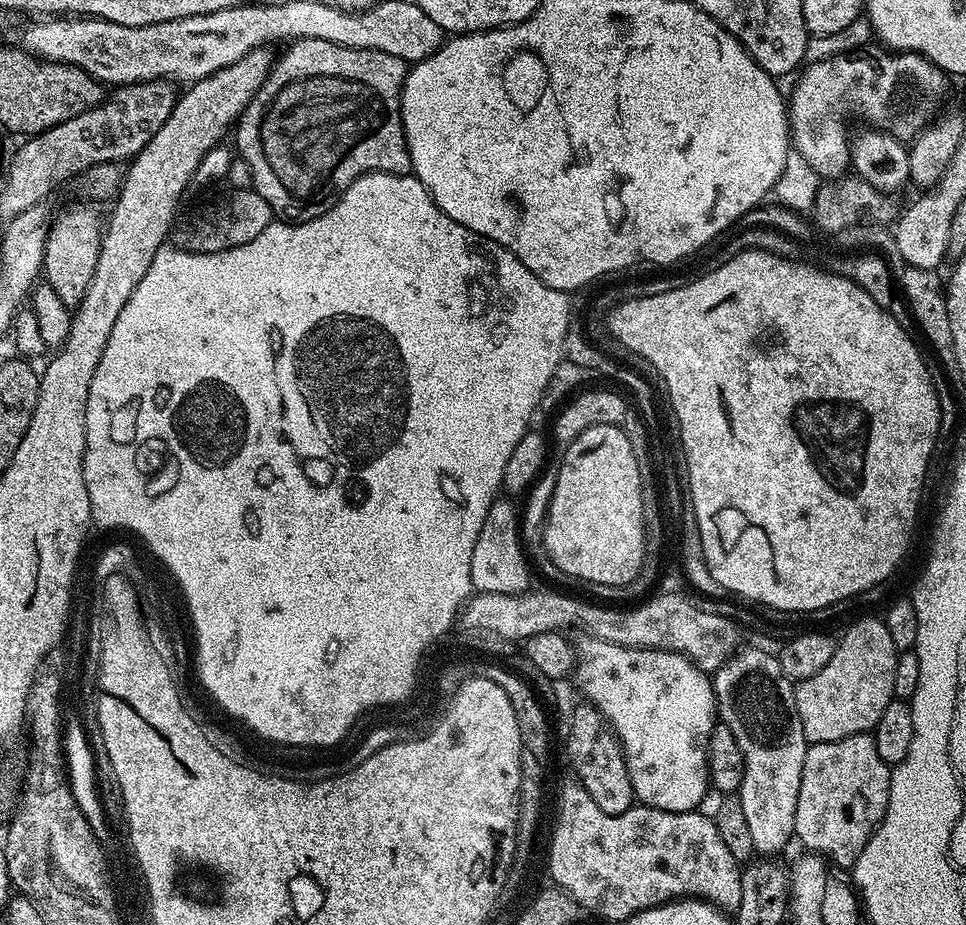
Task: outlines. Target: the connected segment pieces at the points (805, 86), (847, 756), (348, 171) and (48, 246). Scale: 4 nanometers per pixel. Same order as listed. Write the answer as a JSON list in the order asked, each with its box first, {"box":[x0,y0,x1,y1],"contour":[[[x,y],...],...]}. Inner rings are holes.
[{"box":[790,50,949,178],"contour":[[[880,50],[877,56],[849,54],[809,63],[795,77],[790,91],[790,140],[795,151],[810,164],[820,178],[839,178],[850,168],[850,131],[848,119],[857,116],[871,127],[890,133],[905,142],[915,140],[941,111],[940,103],[948,96],[949,77],[936,64],[916,52]]]},{"box":[794,735,892,869],"contour":[[[871,735],[809,744],[806,762],[802,762],[798,810],[794,810],[795,839],[800,839],[809,853],[824,857],[838,868],[851,869],[884,820],[891,781],[892,768],[882,762]]]},{"box":[234,40,412,222],"contour":[[[297,40],[295,42],[289,43],[287,45],[288,48],[285,50],[281,56],[278,56],[278,59],[273,63],[272,71],[268,73],[268,77],[266,78],[266,82],[263,86],[254,94],[254,98],[248,105],[246,106],[246,110],[242,115],[240,115],[240,119],[234,128],[234,136],[236,132],[236,144],[235,147],[238,149],[239,159],[245,160],[250,164],[251,170],[253,170],[253,184],[252,188],[258,194],[262,194],[262,198],[266,198],[266,202],[272,207],[273,213],[281,221],[284,222],[299,222],[301,220],[313,220],[314,218],[318,218],[322,214],[326,214],[333,208],[336,203],[340,200],[341,194],[347,190],[347,188],[352,185],[359,178],[359,176],[364,176],[367,172],[389,172],[390,174],[398,174],[399,176],[406,176],[412,172],[412,159],[410,158],[410,154],[408,153],[408,143],[406,142],[406,138],[404,137],[404,127],[402,126],[402,122],[400,121],[400,95],[402,94],[402,90],[404,89],[404,77],[406,75],[406,64],[405,61],[399,60],[398,58],[394,58],[394,54],[382,54],[378,50],[358,50],[357,48],[347,48],[346,46],[338,46],[334,42],[326,42],[325,40]]]},{"box":[43,203,102,310],"contour":[[[91,203],[76,204],[68,208],[56,221],[51,221],[44,238],[43,279],[62,298],[69,310],[75,310],[82,302],[90,280],[94,278],[94,266],[98,266],[98,254],[102,239],[102,220],[96,217]]]}]

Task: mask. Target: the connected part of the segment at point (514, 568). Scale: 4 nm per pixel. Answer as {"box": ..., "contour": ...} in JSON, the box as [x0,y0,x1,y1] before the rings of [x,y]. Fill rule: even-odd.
{"box":[470,498,530,596],"contour":[[[497,498],[490,510],[486,510],[486,522],[482,522],[482,530],[478,530],[478,542],[474,542],[474,554],[470,554],[470,578],[477,593],[493,592],[519,596],[521,592],[527,592],[530,588],[530,560],[520,534],[521,513],[510,501],[504,499],[508,498]]]}

